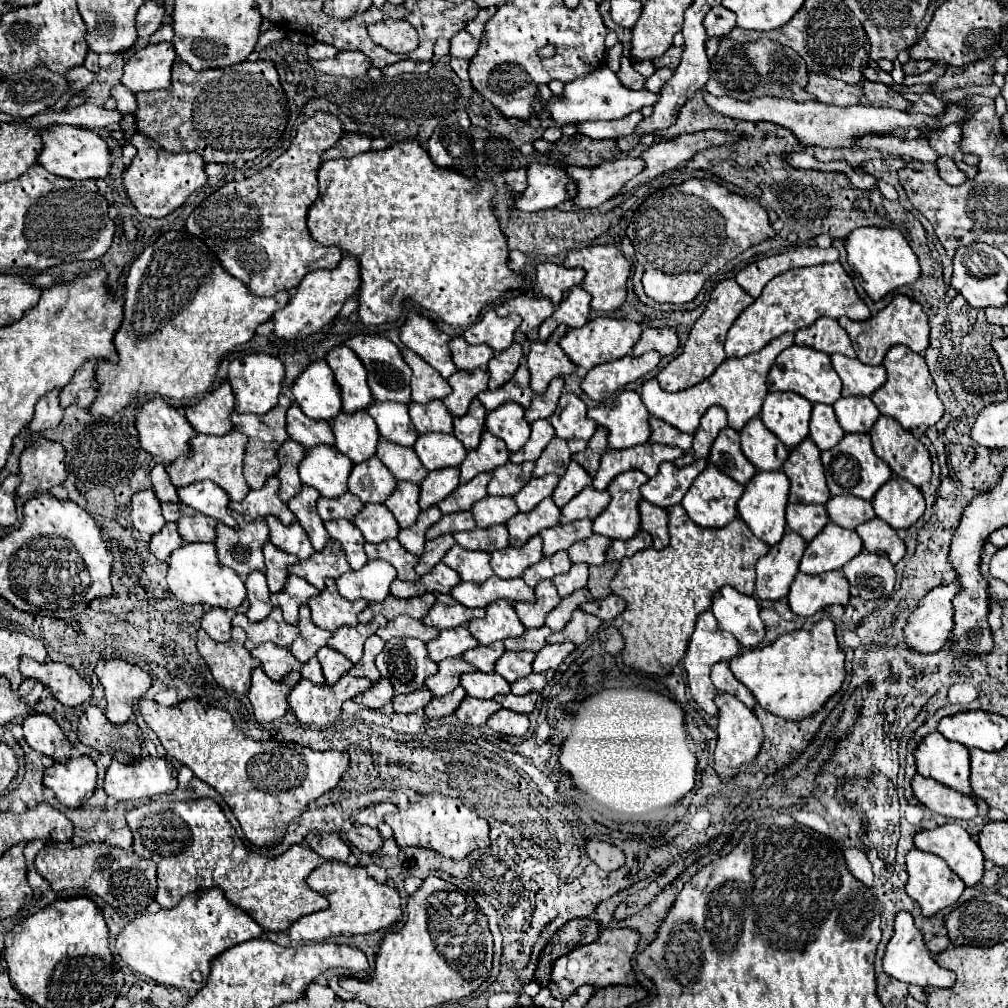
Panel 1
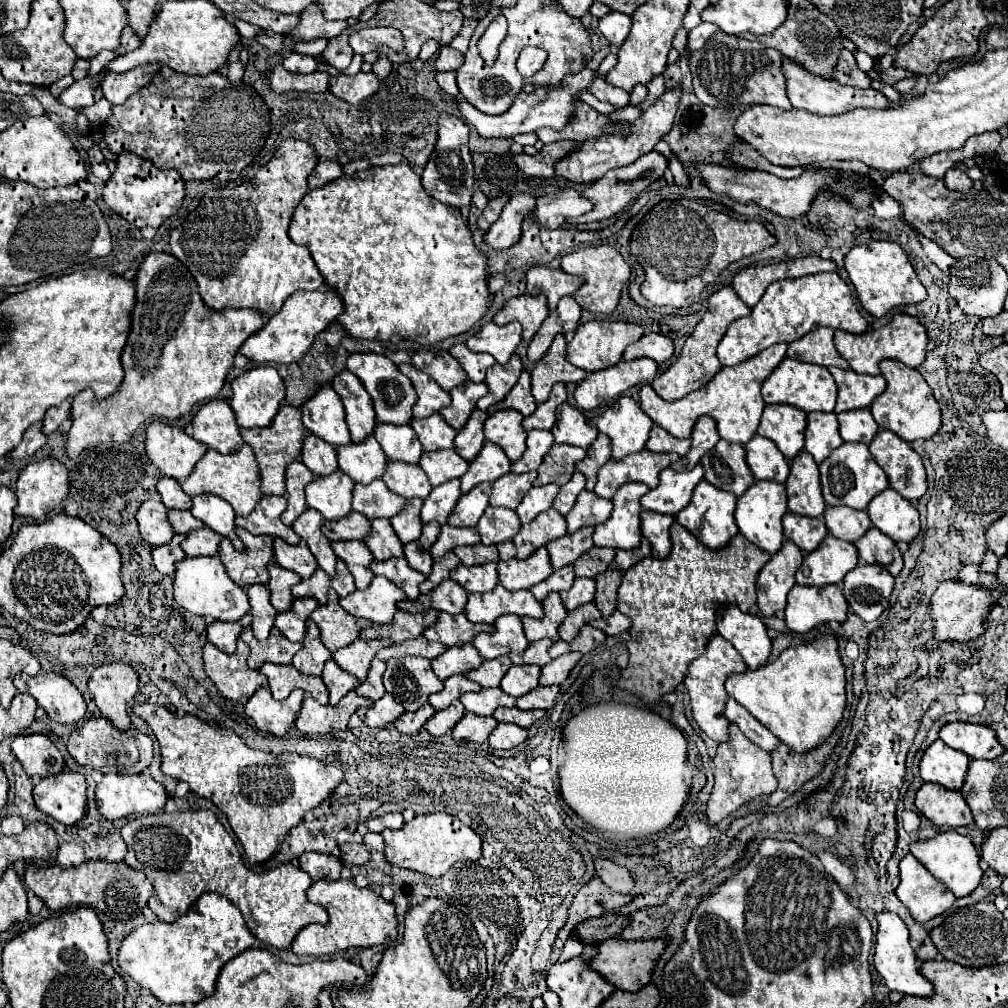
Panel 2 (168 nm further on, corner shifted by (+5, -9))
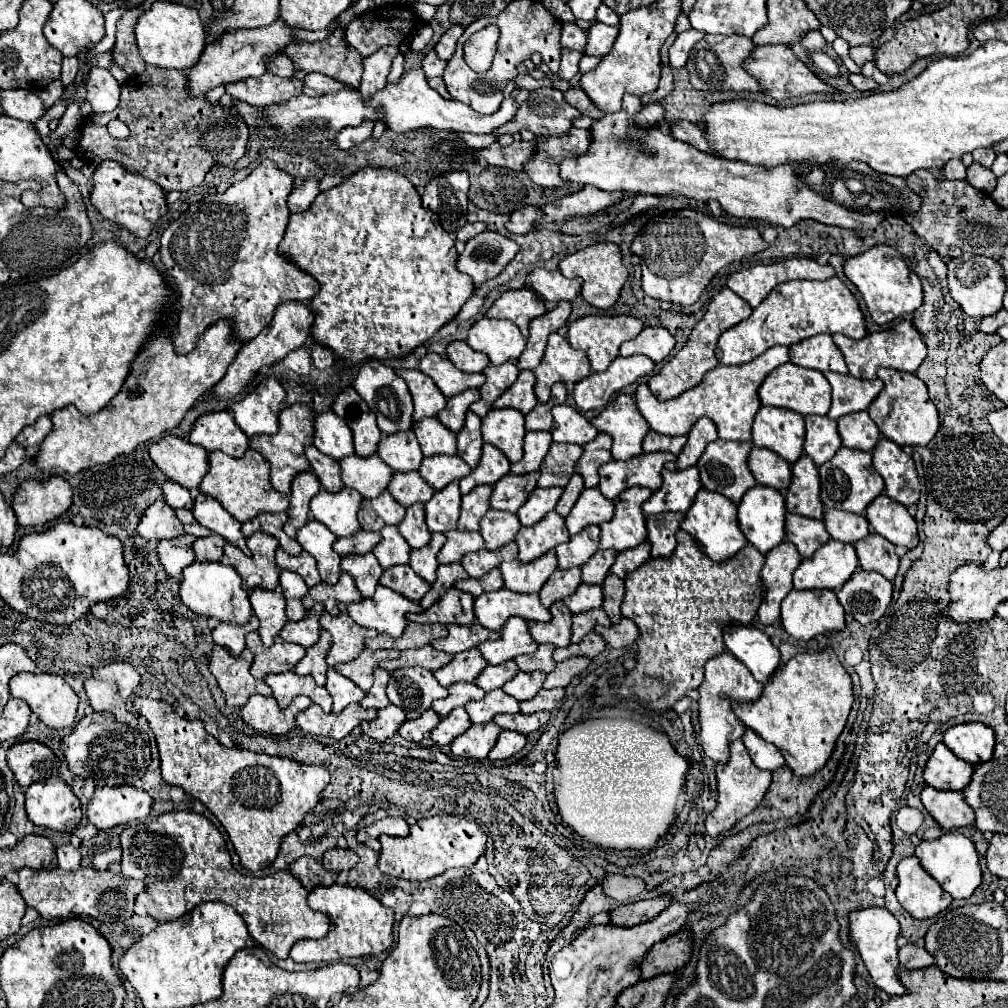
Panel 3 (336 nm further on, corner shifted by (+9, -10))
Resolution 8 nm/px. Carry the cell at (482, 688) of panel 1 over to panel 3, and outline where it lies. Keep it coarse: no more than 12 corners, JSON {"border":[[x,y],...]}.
{"border":[[503,690],[469,702],[473,724],[487,724],[497,714],[517,714],[519,702]]}

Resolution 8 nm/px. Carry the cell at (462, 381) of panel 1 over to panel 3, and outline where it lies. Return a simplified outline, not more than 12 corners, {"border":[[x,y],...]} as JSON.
{"border":[[469,388],[447,400],[437,418],[459,432],[465,414],[479,400],[479,390]]}

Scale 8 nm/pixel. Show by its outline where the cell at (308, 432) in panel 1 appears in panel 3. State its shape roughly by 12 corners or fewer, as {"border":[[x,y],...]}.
{"border":[[315,446],[305,450],[311,470],[323,490],[343,488],[337,460],[321,456]]}

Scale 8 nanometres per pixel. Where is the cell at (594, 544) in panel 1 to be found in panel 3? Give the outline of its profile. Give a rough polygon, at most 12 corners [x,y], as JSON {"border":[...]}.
{"border":[[597,550],[583,566],[585,584],[601,584],[617,552]]}

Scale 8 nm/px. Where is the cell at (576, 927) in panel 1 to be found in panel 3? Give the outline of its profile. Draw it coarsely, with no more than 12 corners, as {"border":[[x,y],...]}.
{"border":[[657,896],[619,906],[611,912],[617,926],[635,926],[653,920],[673,902]]}

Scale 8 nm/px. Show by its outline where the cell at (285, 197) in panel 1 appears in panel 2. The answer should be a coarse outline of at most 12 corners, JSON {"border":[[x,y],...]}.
{"border":[[285,139],[171,231],[211,309],[323,289],[291,215],[319,157]]}

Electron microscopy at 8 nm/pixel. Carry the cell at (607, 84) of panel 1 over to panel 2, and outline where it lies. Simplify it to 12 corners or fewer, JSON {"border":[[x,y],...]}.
{"border":[[595,71],[517,95],[505,115],[459,103],[481,137],[563,131]]}

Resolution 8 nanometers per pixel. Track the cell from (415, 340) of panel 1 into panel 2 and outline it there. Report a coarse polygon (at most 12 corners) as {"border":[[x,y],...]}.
{"border":[[415,351],[411,363],[443,391],[467,381],[448,351]]}

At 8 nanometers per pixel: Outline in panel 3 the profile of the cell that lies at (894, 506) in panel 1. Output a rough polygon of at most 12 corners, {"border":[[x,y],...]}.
{"border":[[881,494],[865,510],[877,534],[895,546],[919,544],[903,504]]}

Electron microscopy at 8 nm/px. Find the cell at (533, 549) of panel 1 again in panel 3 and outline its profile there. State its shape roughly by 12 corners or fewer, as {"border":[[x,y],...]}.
{"border":[[555,552],[503,562],[505,588],[533,594],[557,570]]}

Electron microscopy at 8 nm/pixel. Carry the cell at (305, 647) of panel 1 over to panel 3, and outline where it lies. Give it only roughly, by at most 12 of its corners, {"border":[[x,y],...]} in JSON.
{"border":[[331,634],[311,646],[295,666],[301,676],[313,676],[319,686],[327,682],[325,656],[331,648]]}

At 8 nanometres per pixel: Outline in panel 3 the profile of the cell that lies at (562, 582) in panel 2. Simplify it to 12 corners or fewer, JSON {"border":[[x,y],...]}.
{"border":[[581,568],[553,572],[541,588],[541,604],[571,596],[581,584]]}

